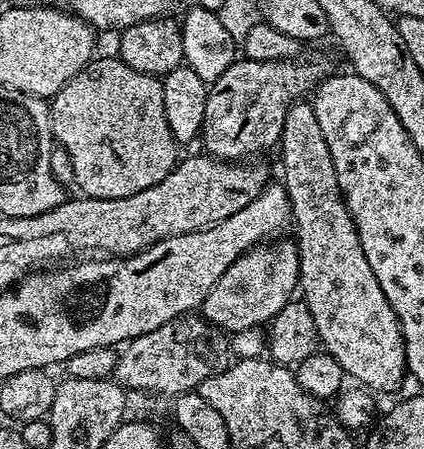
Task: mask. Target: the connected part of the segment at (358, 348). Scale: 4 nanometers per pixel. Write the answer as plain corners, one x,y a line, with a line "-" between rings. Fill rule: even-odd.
308,100
295,102
287,111
279,142
280,149
281,173
285,176
283,184
289,196
289,206
293,209
292,224
295,229
297,225
295,244
299,255
299,293
311,311
311,319
315,319
320,348
331,354
335,363
343,367
346,378
353,380
354,377
358,386
377,395
396,394
407,374
401,324
397,321
391,303
387,303
387,295
383,295
383,287
379,287
379,279
375,279
375,271
371,271
371,263
367,263
367,255
363,255
357,228
351,219
349,208
345,206
345,195
339,187
327,139
323,139
319,119
315,119
315,111

